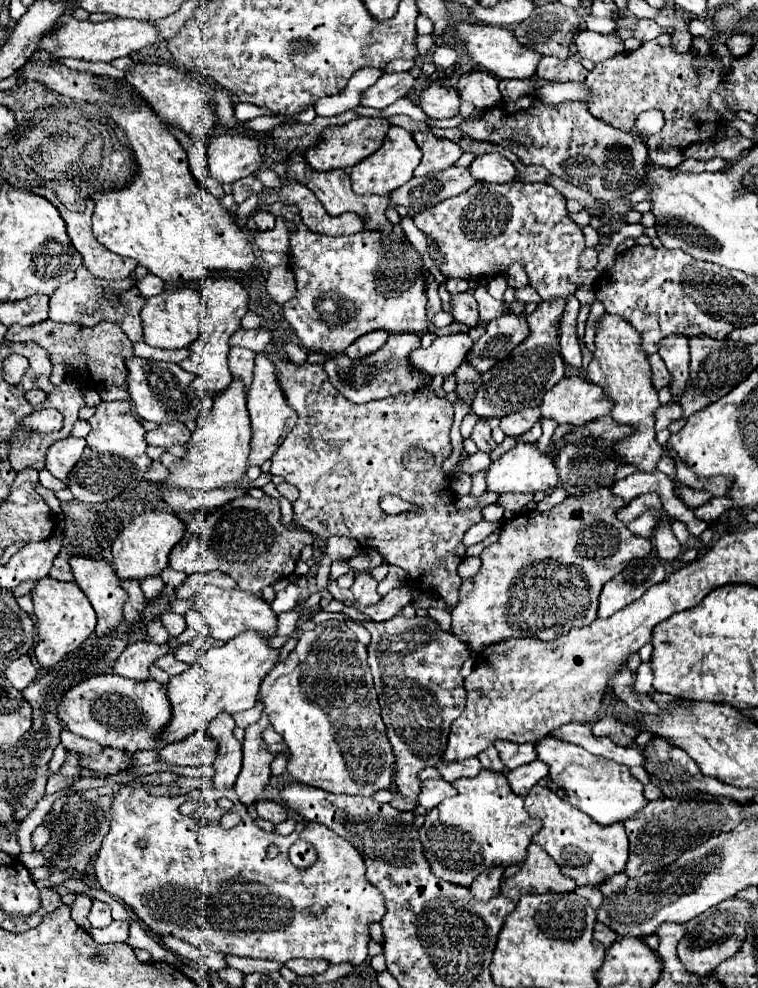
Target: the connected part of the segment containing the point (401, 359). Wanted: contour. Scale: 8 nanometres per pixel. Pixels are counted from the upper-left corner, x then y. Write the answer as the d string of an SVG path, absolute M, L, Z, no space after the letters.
M390 334L380 350L372 352L370 356L352 360L352 402L366 404L370 400L382 400L430 384L432 376L416 370L410 364L410 352L416 348L420 348L420 334Z

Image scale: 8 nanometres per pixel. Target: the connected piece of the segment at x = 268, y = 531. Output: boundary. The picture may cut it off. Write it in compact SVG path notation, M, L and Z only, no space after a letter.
M246 494L198 520L194 512L180 512L176 516L184 522L186 530L182 540L170 552L170 568L184 572L186 576L220 570L232 576L240 590L254 594L262 592L264 586L288 578L300 560L302 548L314 544L312 534L304 528L286 528L282 524L278 500L270 496L256 500Z

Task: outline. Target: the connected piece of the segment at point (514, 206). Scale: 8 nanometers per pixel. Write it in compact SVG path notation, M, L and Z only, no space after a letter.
M482 182L482 184L476 184L476 188L470 188L470 190L462 192L462 196L454 196L454 198L450 198L450 200L444 200L444 202L440 202L440 204L436 204L434 208L428 208L426 212L420 212L418 216L414 216L414 224L416 224L426 236L430 236L430 238L436 242L436 246L440 248L440 252L444 254L442 274L444 274L446 278L468 278L468 276L474 276L474 274L482 276L482 274L492 272L494 266L502 266L502 268L506 270L512 262L522 260L524 266L526 266L526 274L528 274L528 278L530 278L530 286L542 296L542 300L566 298L566 296L574 294L578 286L582 286L582 284L592 286L592 284L600 278L600 274L598 274L596 270L578 270L578 258L580 258L580 254L582 254L582 250L584 250L584 234L582 234L580 226L576 226L576 224L568 218L566 200L560 196L560 192L554 190L554 188L550 188L550 184L544 184L544 182L518 182L518 184L504 184L504 186L502 186L502 184L486 184L486 182Z

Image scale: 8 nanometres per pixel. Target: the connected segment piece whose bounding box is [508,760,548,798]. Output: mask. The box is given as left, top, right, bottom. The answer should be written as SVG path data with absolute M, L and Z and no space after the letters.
M536 760L534 764L526 764L522 768L514 768L514 772L508 772L508 782L512 786L512 792L524 798L530 788L544 776L548 776L548 766L542 760Z

